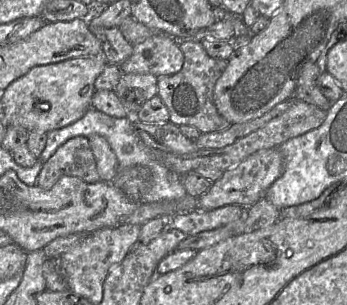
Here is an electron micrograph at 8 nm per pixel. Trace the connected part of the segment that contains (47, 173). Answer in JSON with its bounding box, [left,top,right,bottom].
[36,137,100,189]

